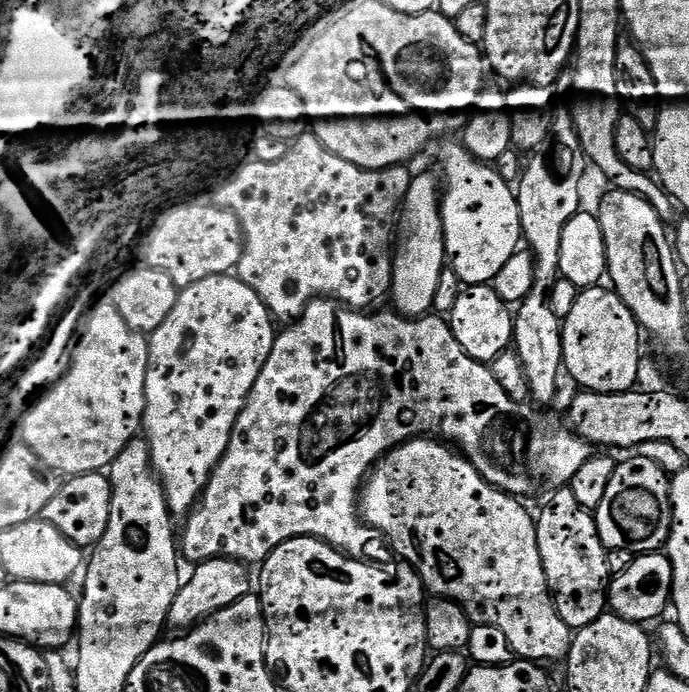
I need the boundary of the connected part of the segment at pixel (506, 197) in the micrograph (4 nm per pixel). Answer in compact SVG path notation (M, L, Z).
M463 143L448 144L444 148L444 153L440 156L440 168L444 171L442 175L442 199L440 202L441 222L444 224L444 244L447 252L447 263L450 265L450 272L461 280L461 285L471 286L474 284L492 284L496 277L501 275L507 269L510 258L517 252L522 244L522 233L520 231L520 215L518 214L518 202L516 201L516 193L513 185L508 185L498 173L495 172L495 167L489 166L487 163L481 162L475 156L471 156L465 150Z

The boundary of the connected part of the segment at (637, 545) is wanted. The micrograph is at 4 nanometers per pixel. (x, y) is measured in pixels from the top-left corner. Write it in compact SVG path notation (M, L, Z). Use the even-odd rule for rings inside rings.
M638 454L629 456L629 460L617 463L614 478L610 478L602 502L594 509L598 534L605 548L613 553L659 552L672 533L672 481L662 466Z

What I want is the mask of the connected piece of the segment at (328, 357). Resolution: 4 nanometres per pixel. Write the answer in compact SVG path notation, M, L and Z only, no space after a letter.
M321 298L310 301L298 319L277 331L276 341L270 350L270 358L266 358L258 374L258 382L254 382L248 400L244 403L244 409L240 411L226 454L212 471L203 496L196 501L196 507L186 517L188 525L185 526L184 532L182 528L182 556L185 561L217 560L219 556L225 556L227 560L238 560L245 566L253 566L252 564L260 566L269 554L278 550L278 546L282 546L282 542L303 536L325 540L327 544L343 552L344 555L351 556L353 560L375 561L379 557L376 555L379 554L380 547L385 547L386 541L376 529L364 523L358 511L358 501L366 477L376 467L377 462L407 440L435 438L455 446L478 469L482 478L486 478L486 482L517 498L532 496L547 484L552 490L571 485L574 474L578 474L578 470L582 470L582 466L586 466L586 462L593 456L593 445L572 431L561 417L560 421L554 413L548 412L552 410L541 410L536 406L527 408L529 406L527 403L512 400L510 394L502 390L498 378L494 378L491 367L470 358L470 354L466 354L466 350L458 346L458 338L454 338L451 323L445 317L443 320L440 316L434 316L435 314L427 314L409 318L392 310L375 312L369 314L364 310L347 307L331 298Z

